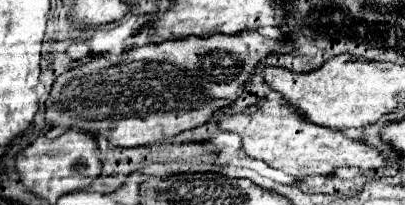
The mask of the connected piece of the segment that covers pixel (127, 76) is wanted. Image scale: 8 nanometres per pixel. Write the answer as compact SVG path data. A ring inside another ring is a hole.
M247 30L233 36L213 34L205 38L187 36L179 40L165 40L159 44L127 50L119 56L119 62L105 56L93 58L93 62L81 64L57 78L47 100L45 120L51 126L77 126L81 130L89 130L91 134L101 134L109 130L109 142L121 148L161 142L185 130L207 124L217 110L231 106L233 100L239 98L241 88L255 74L255 66L269 54L289 54L289 46L281 46L281 40L265 38L257 30Z

